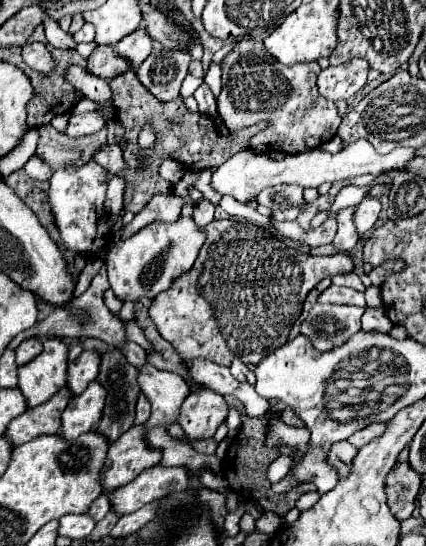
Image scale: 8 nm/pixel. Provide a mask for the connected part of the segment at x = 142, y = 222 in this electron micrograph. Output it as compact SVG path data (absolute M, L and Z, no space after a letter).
M155 195L147 207L135 215L135 219L123 227L123 239L135 235L137 231L141 231L145 225L153 223L153 221L175 221L181 215L181 209L184 205L193 205L194 202L189 198L175 197L175 195Z

